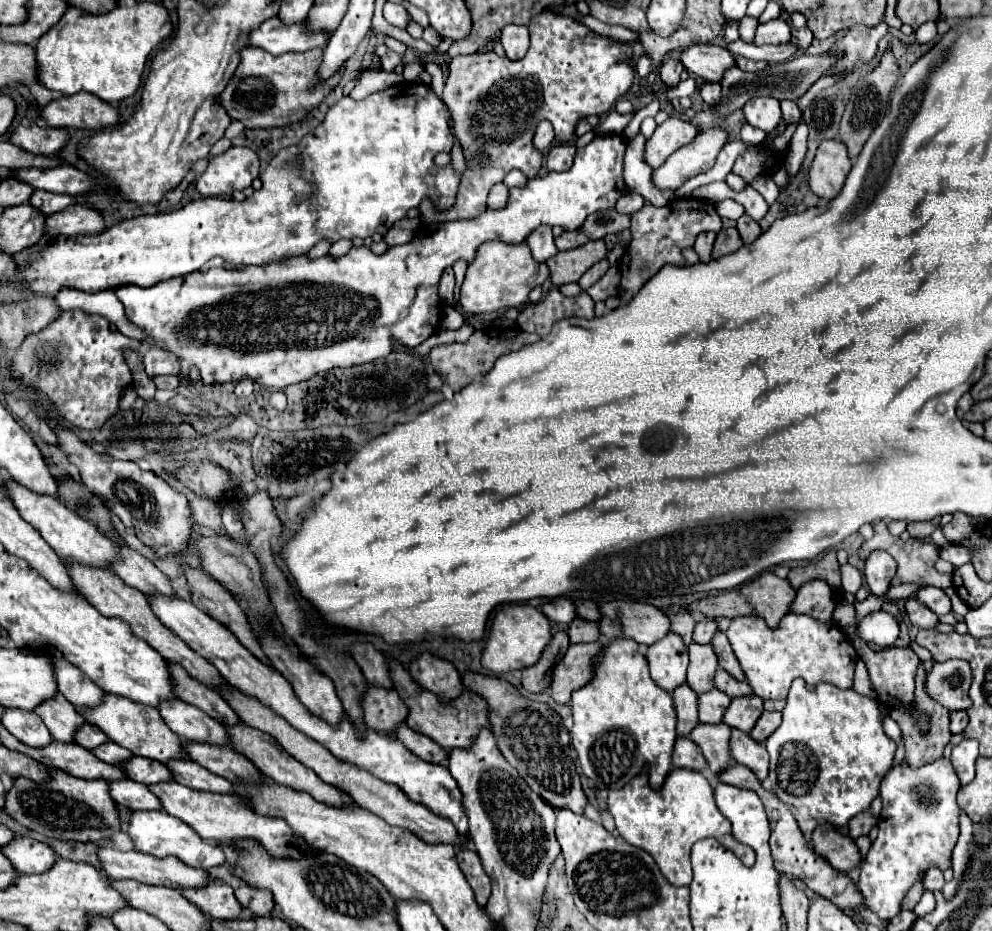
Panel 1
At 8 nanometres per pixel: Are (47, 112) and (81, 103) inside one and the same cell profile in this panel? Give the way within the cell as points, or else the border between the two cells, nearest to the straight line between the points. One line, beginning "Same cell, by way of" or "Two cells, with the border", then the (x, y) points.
Same cell, by way of (61, 114)

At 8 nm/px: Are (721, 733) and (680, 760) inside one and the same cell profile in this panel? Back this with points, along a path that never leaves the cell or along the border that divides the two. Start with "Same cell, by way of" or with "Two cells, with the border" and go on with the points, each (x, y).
Two cells, with the border (689, 737), (693, 742), (695, 742), (695, 744), (699, 747), (699, 750), (701, 750), (701, 752), (703, 753), (703, 756), (707, 759), (708, 766)

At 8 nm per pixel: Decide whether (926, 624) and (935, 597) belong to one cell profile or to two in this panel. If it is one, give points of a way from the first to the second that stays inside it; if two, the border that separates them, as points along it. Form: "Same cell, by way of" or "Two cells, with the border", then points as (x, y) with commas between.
Two cells, with the border (914, 596), (919, 602), (921, 602), (921, 604), (925, 604), (927, 608), (930, 608), (939, 617)

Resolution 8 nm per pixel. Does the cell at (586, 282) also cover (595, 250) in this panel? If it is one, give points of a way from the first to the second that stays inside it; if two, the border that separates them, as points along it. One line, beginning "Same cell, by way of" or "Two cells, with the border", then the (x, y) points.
Two cells, with the border (577, 283), (591, 266), (606, 259)

